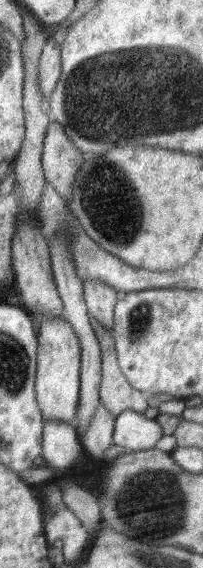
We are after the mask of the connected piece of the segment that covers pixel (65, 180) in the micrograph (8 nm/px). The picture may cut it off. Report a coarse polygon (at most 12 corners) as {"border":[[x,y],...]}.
{"border":[[50,120],[42,166],[66,199],[84,163],[62,124]]}

